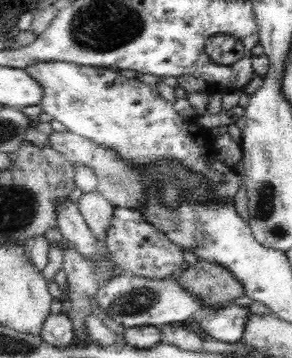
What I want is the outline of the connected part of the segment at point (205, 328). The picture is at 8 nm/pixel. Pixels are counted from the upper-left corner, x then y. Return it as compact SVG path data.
M228 303L224 308L208 315L199 323L201 330L214 340L238 342L244 334L244 326L246 326L248 316L250 316L248 306Z

